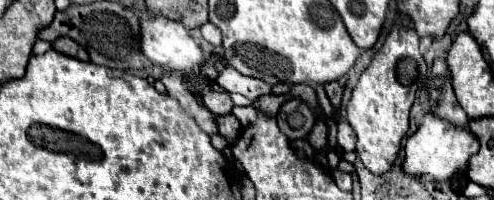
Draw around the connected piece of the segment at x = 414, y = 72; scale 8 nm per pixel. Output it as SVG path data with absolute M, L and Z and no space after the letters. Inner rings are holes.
M397 19L371 65L361 73L347 103L347 121L357 135L355 153L373 175L383 175L395 163L401 139L409 131L409 111L419 87L417 77L425 75L425 71L427 65L419 53L419 35L413 29L405 29Z

